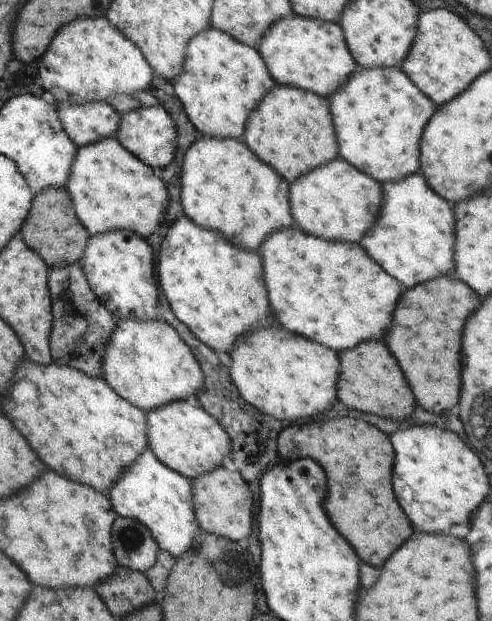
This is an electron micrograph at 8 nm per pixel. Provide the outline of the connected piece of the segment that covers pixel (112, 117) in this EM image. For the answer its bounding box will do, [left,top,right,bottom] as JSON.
[56,98,121,149]

